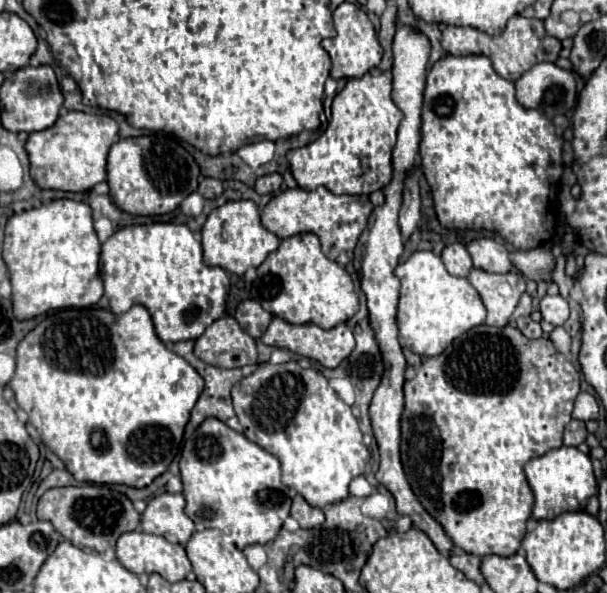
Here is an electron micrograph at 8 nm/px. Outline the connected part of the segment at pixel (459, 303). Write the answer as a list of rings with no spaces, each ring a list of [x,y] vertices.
[[[431,250],[413,252],[409,260],[395,268],[401,280],[401,296],[397,308],[399,342],[419,356],[439,356],[455,338],[485,322],[487,310],[479,292],[467,278],[451,276],[439,254]]]

